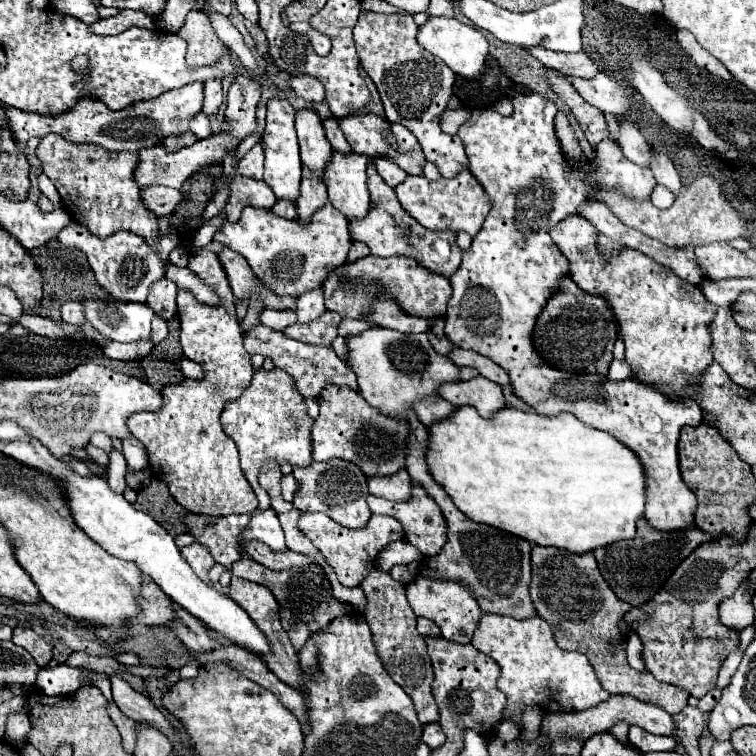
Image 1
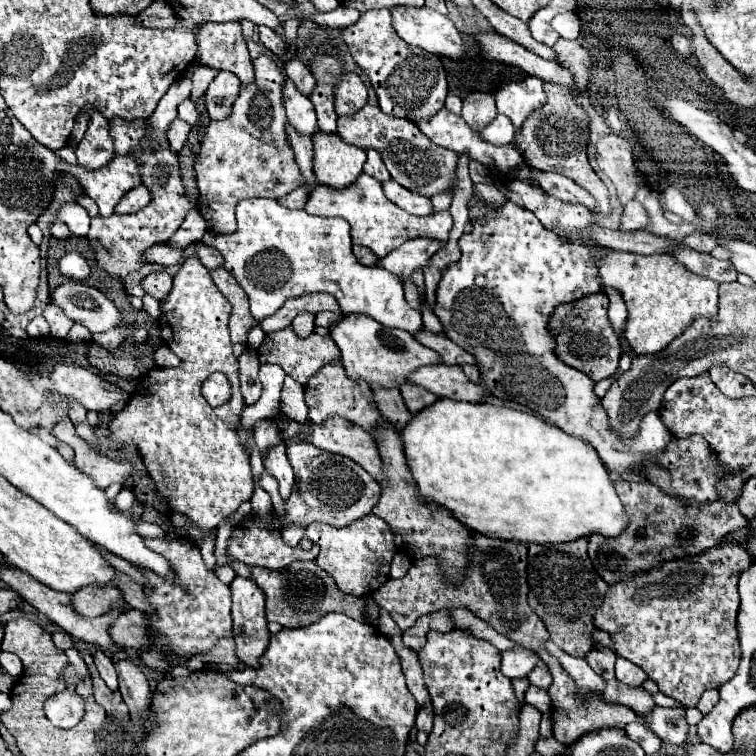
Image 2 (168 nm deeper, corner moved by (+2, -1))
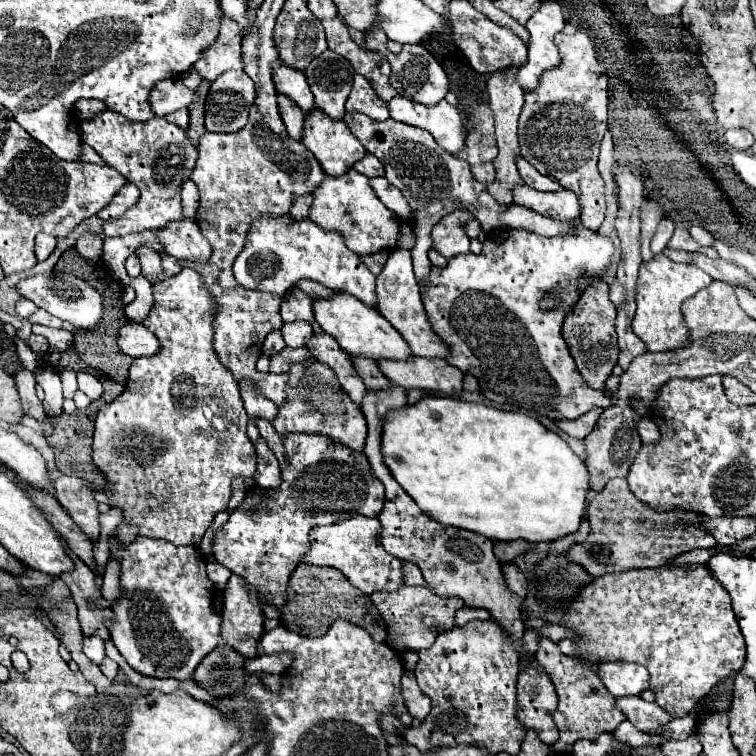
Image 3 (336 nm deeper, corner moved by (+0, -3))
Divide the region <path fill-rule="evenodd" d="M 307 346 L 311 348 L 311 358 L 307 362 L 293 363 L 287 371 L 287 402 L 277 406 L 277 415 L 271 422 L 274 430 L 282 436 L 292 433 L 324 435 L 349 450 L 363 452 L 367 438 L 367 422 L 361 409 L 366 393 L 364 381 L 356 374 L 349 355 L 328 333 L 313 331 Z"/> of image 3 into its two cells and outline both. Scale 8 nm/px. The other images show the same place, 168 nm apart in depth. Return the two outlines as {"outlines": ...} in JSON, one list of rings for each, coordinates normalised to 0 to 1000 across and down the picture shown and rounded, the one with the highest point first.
{"outlines":[[[[427,437],[422,440],[413,439],[411,448],[407,448],[406,458],[411,460],[411,471],[422,475],[425,480],[440,489],[446,497],[446,505],[451,509],[456,521],[463,529],[478,537],[484,520],[481,504],[474,495],[462,476],[462,470],[451,463],[450,455]]],[[[411,471],[406,479],[388,480],[380,495],[380,532],[366,537],[366,549],[358,558],[362,569],[373,577],[386,573],[429,575],[462,595],[480,598],[485,579],[484,553],[478,537],[456,521],[440,489]]]]}

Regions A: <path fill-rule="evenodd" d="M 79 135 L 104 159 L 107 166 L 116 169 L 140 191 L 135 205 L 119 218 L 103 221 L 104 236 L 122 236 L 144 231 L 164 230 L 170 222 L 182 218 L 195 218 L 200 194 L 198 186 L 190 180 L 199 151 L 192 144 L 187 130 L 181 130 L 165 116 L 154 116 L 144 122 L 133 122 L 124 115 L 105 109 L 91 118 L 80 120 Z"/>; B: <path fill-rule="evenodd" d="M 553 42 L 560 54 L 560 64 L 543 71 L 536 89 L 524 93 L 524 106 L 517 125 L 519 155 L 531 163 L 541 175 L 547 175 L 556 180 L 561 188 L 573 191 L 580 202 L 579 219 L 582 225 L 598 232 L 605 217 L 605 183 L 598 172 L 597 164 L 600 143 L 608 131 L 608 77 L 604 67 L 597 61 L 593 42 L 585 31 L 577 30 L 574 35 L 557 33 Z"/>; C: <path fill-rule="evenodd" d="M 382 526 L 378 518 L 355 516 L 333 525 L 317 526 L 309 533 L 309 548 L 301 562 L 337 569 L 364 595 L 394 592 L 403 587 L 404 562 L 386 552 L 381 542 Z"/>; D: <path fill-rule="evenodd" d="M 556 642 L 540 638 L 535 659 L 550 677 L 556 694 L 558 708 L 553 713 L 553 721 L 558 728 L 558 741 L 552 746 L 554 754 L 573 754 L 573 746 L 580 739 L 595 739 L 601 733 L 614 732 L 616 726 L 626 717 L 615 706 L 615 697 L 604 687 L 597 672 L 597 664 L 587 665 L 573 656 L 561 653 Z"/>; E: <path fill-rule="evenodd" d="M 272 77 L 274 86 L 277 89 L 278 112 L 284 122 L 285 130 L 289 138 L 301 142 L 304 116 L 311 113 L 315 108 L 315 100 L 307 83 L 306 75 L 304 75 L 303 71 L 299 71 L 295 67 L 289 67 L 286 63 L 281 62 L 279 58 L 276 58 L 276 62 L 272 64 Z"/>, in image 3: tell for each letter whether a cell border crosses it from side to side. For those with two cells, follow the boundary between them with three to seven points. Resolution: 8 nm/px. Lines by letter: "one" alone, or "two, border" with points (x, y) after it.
A: two, border (189, 180), (180, 189), (182, 213), (185, 217)
B: one
C: one
D: one
E: two, border (277, 92), (279, 91), (290, 98), (304, 114)

